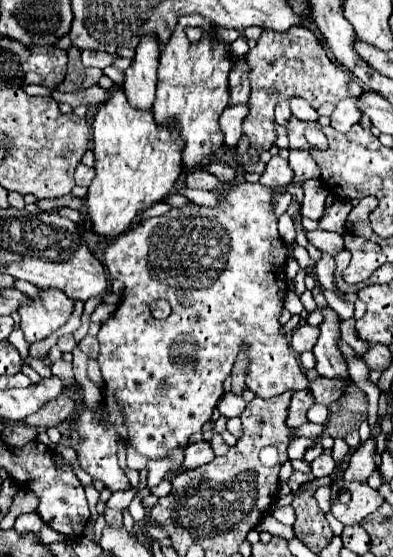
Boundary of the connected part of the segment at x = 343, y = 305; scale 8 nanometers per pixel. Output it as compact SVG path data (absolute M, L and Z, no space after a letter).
M322 289L329 306L339 315L341 320L346 320L354 315L354 304L347 303L337 298L332 291Z

